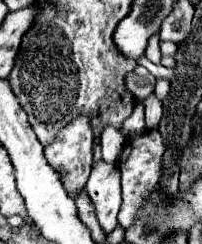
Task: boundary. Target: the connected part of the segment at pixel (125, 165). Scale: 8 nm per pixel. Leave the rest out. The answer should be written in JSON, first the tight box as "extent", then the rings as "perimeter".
{"extent":[119,130,163,228],"perimeter":[[[149,130],[143,132],[131,140],[127,140],[131,146],[131,152],[127,158],[123,158],[119,162],[119,170],[121,170],[121,186],[123,186],[123,204],[119,210],[119,224],[123,228],[129,228],[131,224],[135,224],[137,214],[145,208],[145,202],[151,194],[151,190],[155,188],[161,176],[161,156],[163,156],[163,138],[157,130]]]}

